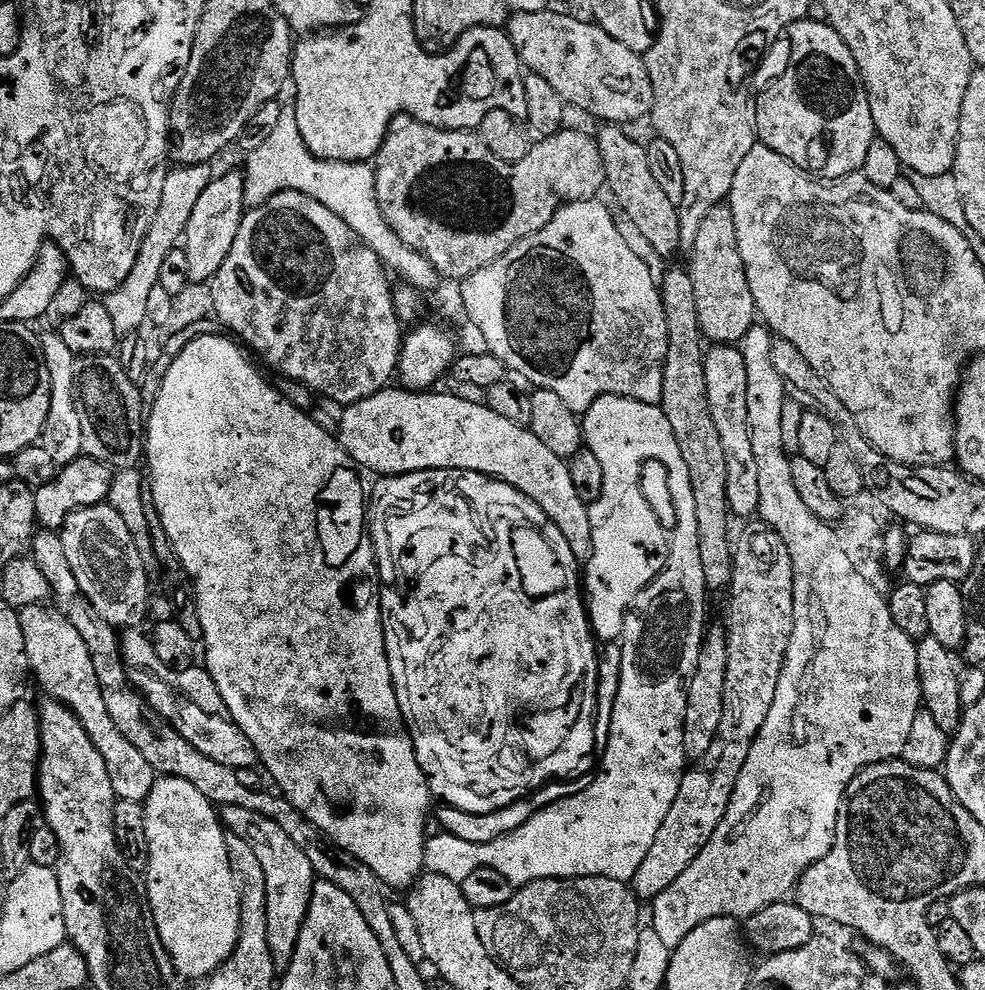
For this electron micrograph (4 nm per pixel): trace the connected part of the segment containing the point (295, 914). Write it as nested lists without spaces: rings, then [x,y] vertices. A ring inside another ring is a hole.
[[[249,815],[248,824],[252,828],[260,828],[259,832],[263,837],[270,841],[272,848],[260,848],[258,856],[260,862],[264,864],[264,852],[272,852],[272,864],[264,864],[266,868],[265,876],[268,876],[268,888],[270,888],[270,902],[278,902],[278,923],[272,926],[274,932],[267,937],[267,947],[269,953],[273,954],[276,961],[279,962],[277,971],[284,974],[292,972],[292,960],[296,960],[297,949],[300,949],[300,938],[303,936],[305,924],[308,922],[308,911],[310,910],[310,898],[313,894],[313,886],[316,881],[316,875],[313,870],[313,864],[309,858],[300,852],[296,852],[294,842],[290,842],[288,836],[284,835],[281,829],[264,816]],[[301,868],[304,871],[304,877],[301,878],[296,871]],[[276,872],[276,876],[272,876]]]

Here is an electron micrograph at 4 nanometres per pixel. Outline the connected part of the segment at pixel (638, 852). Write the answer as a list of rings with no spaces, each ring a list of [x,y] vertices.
[[[597,771],[584,789],[553,804],[547,804],[518,830],[489,844],[462,842],[447,834],[429,835],[424,841],[424,866],[434,874],[462,882],[484,868],[512,886],[532,884],[536,880],[576,880],[580,876],[605,876],[631,882],[638,866],[646,858],[638,818],[630,816],[628,786],[620,798],[604,786],[604,776]]]

